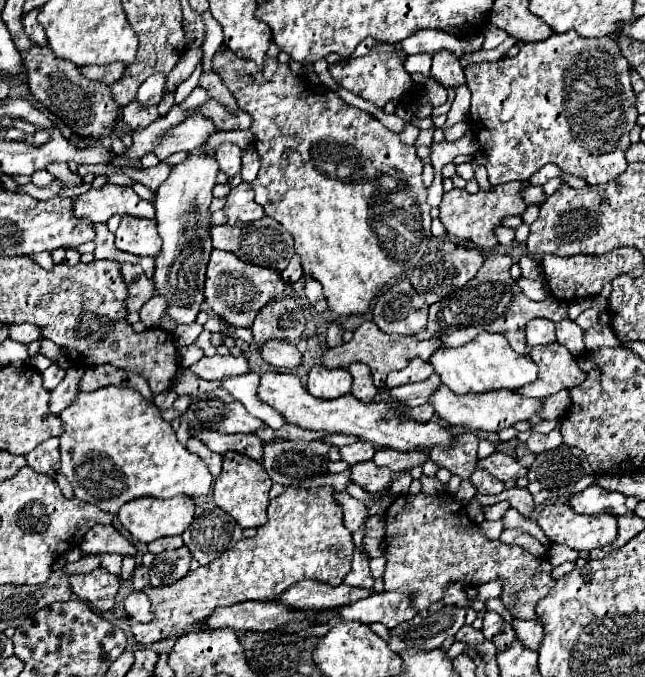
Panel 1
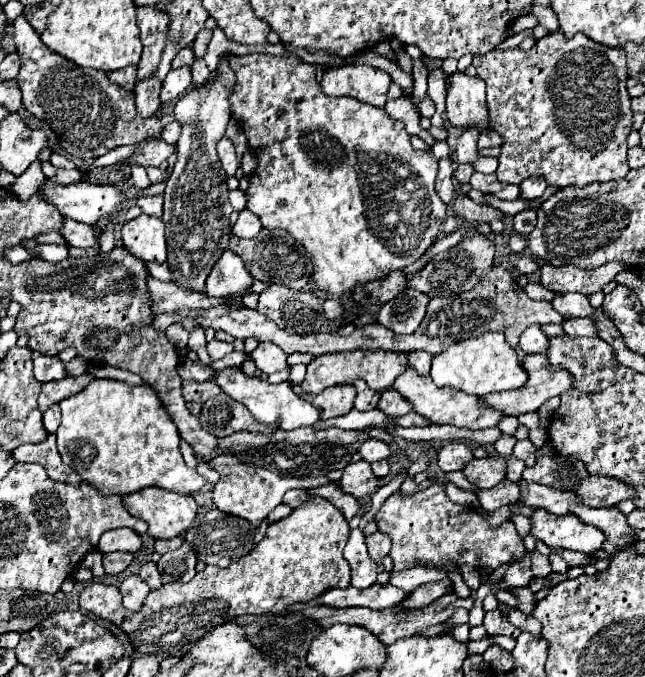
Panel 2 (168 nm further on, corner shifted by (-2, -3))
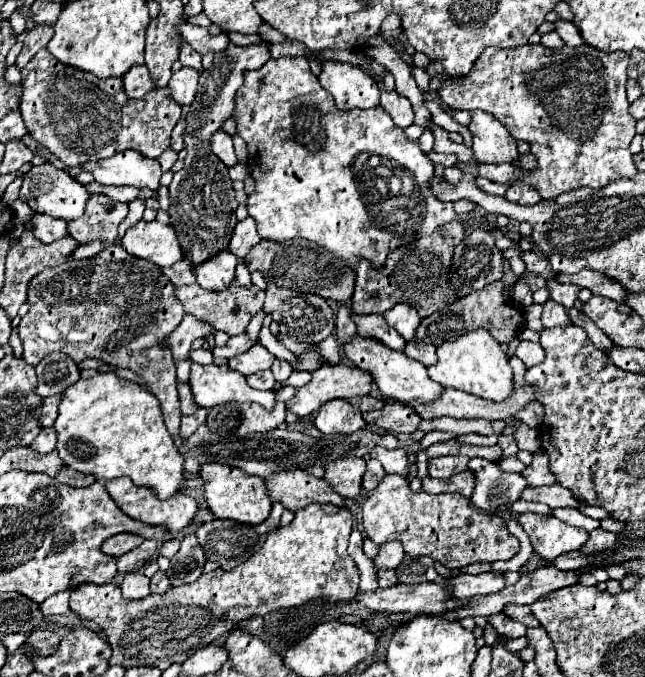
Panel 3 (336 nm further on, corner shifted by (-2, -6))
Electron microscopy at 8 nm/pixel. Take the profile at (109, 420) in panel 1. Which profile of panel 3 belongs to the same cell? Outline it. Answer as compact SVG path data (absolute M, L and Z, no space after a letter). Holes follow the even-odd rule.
M102 372L94 378L78 380L76 384L68 386L62 396L54 428L58 430L56 450L60 458L72 470L92 474L96 476L96 480L106 482L118 476L128 476L136 486L152 486L162 500L170 498L172 494L178 494L182 482L186 480L180 452L164 426L160 400L154 394L150 394L144 386L130 380L122 380L112 372Z

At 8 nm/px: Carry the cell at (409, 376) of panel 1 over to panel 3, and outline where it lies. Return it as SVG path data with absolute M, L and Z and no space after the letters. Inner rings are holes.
M414 338L406 344L404 354L406 354L408 358L414 358L414 360L422 362L424 366L432 366L432 364L436 364L436 348L434 348L432 344L424 344L424 342L416 344Z

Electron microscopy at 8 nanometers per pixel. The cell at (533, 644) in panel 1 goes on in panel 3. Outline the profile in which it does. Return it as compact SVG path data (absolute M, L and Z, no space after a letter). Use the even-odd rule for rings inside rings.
M510 604L510 606L506 606L506 608L504 608L504 614L506 614L506 616L510 616L512 620L516 620L516 622L520 622L520 624L528 626L528 628L532 628L532 626L538 626L538 624L540 624L540 622L532 616L530 606Z

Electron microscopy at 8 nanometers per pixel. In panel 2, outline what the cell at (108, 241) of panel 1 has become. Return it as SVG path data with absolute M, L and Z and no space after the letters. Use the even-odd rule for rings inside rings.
M62 219L62 227L58 231L68 245L74 245L74 247L82 247L82 249L88 249L88 247L94 247L98 243L96 235L94 235L94 229L86 223L76 223L72 219Z

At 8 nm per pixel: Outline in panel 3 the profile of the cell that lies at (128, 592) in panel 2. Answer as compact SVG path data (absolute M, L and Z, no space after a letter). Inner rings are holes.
M134 572L134 574L128 574L128 576L122 580L120 590L122 590L122 596L124 596L126 600L140 600L140 598L144 598L144 596L150 594L148 584L150 584L150 580L148 580L144 574Z

